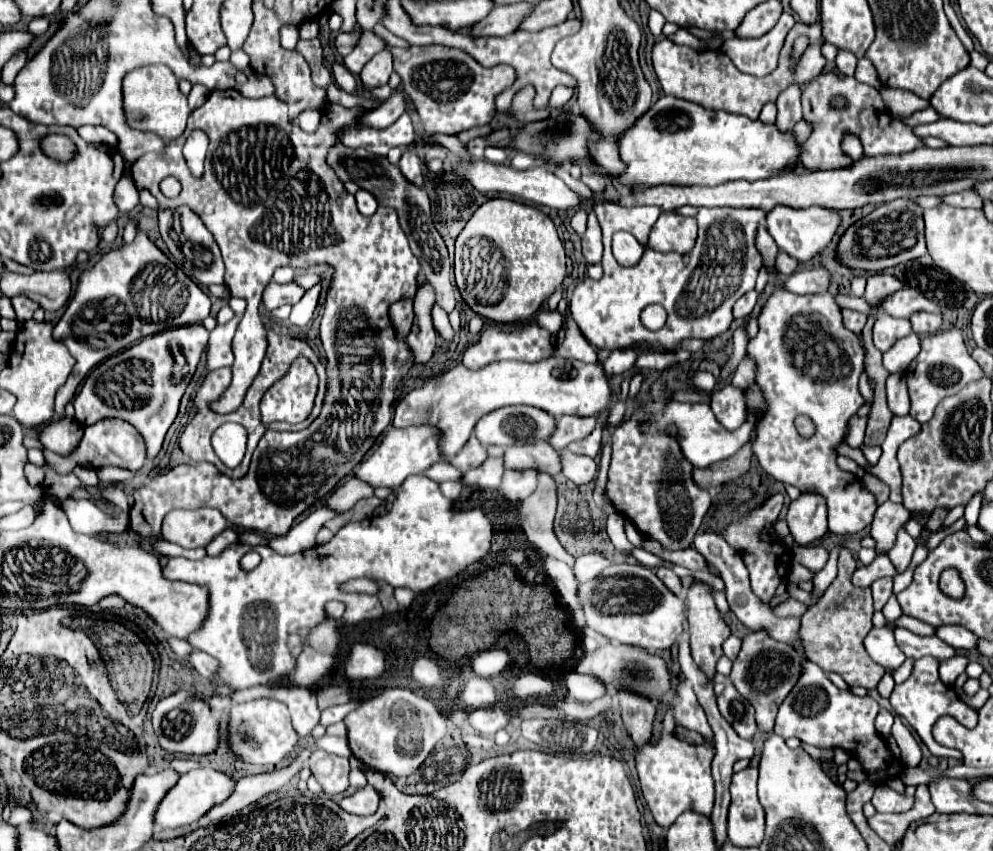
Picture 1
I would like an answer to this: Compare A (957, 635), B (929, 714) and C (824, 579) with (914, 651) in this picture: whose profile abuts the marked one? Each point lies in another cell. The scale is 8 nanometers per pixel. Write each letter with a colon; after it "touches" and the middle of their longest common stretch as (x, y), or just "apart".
A: touches (946, 642)
B: touches (929, 655)
C: apart

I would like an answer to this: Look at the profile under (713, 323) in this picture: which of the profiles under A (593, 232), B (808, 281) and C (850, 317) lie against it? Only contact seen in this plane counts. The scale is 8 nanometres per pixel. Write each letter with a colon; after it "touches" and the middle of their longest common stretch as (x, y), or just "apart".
A: touches (600, 233)
B: apart
C: apart

